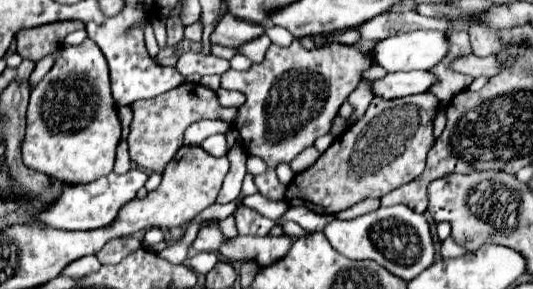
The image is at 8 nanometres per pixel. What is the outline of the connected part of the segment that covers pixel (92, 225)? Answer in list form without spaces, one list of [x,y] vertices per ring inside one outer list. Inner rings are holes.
[[[129,170],[123,176],[117,174],[109,174],[93,184],[79,184],[79,186],[71,186],[63,190],[61,200],[47,208],[45,212],[39,214],[39,220],[45,222],[51,228],[59,228],[59,230],[95,230],[95,228],[103,228],[107,224],[111,224],[119,210],[123,208],[123,204],[127,204],[129,200],[133,200],[137,196],[137,190],[145,184],[147,174],[141,170]]]

